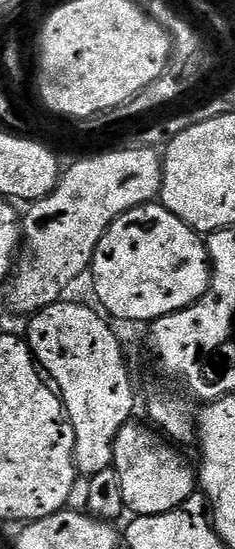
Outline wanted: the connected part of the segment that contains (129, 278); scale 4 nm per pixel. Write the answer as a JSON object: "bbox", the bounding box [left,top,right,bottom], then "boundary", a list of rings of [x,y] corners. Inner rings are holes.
{"bbox":[91,202,212,322],"boundary":[[[153,202],[131,208],[108,227],[106,234],[102,234],[98,246],[92,252],[91,276],[92,288],[100,299],[99,307],[113,321],[151,322],[189,308],[191,304],[201,300],[212,281],[212,266],[205,237],[195,232],[186,222],[182,222],[182,218],[175,216],[169,208],[159,202]]]}

